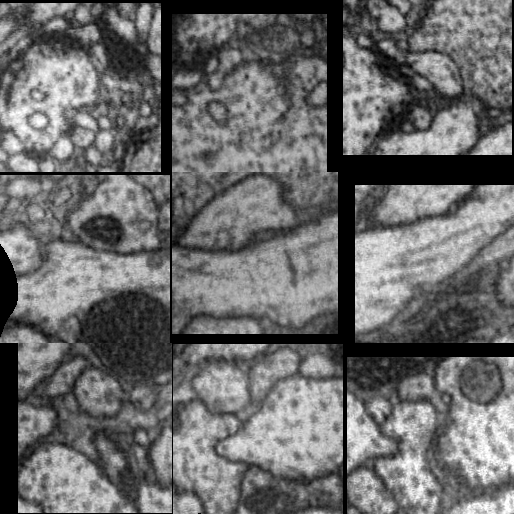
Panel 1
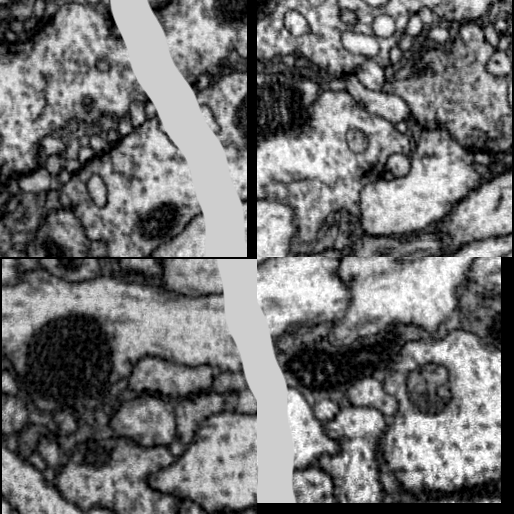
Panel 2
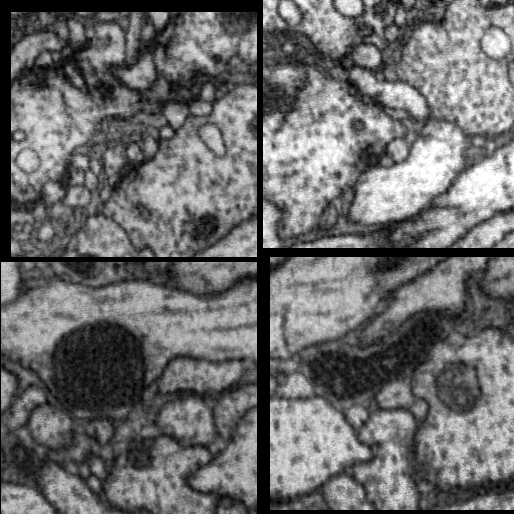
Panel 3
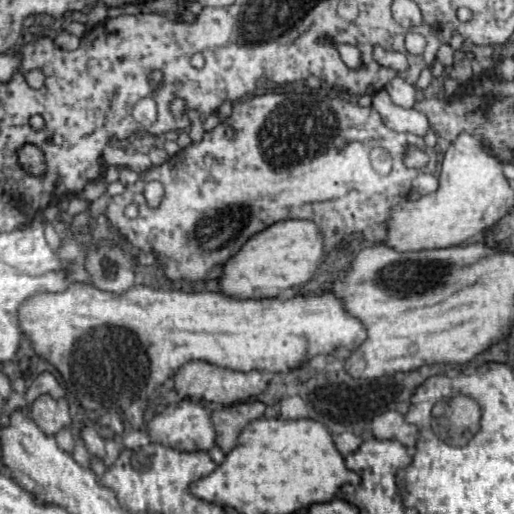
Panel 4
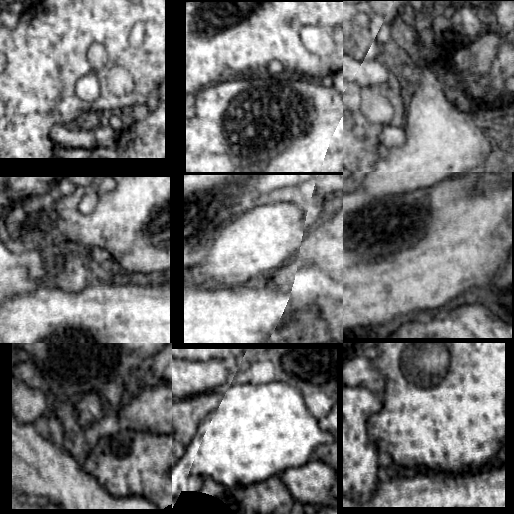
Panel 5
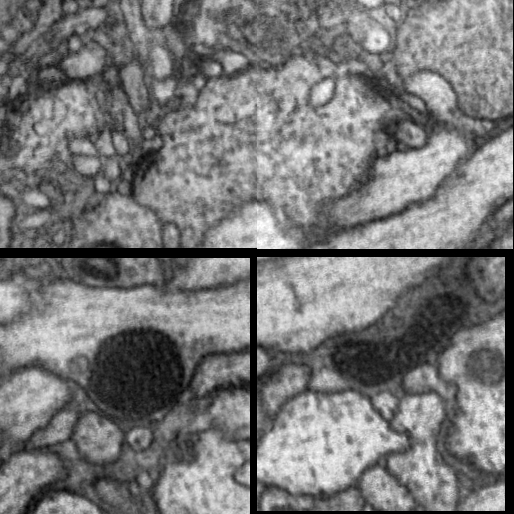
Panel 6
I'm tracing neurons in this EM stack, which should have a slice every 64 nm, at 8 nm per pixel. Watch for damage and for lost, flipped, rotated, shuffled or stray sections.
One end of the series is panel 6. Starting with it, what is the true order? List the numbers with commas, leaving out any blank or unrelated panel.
6, 1, 3, 2, 4, 5

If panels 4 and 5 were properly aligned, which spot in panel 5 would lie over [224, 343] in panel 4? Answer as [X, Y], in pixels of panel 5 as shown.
[198, 332]

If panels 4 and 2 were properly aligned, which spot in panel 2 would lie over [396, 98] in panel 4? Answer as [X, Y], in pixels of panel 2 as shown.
[368, 81]

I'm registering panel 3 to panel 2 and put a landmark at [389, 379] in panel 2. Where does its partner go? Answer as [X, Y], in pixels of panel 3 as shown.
[417, 381]

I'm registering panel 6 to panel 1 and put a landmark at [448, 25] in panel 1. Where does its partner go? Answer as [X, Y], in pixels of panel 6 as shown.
[435, 41]

